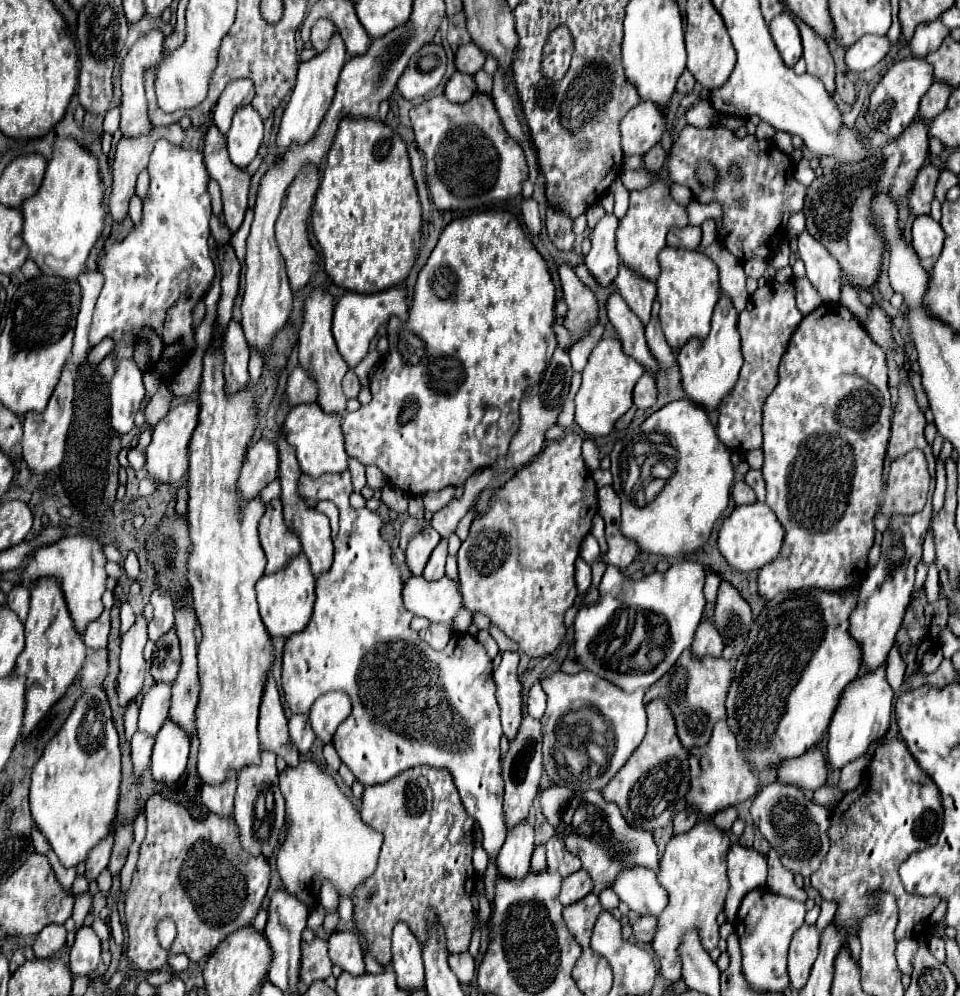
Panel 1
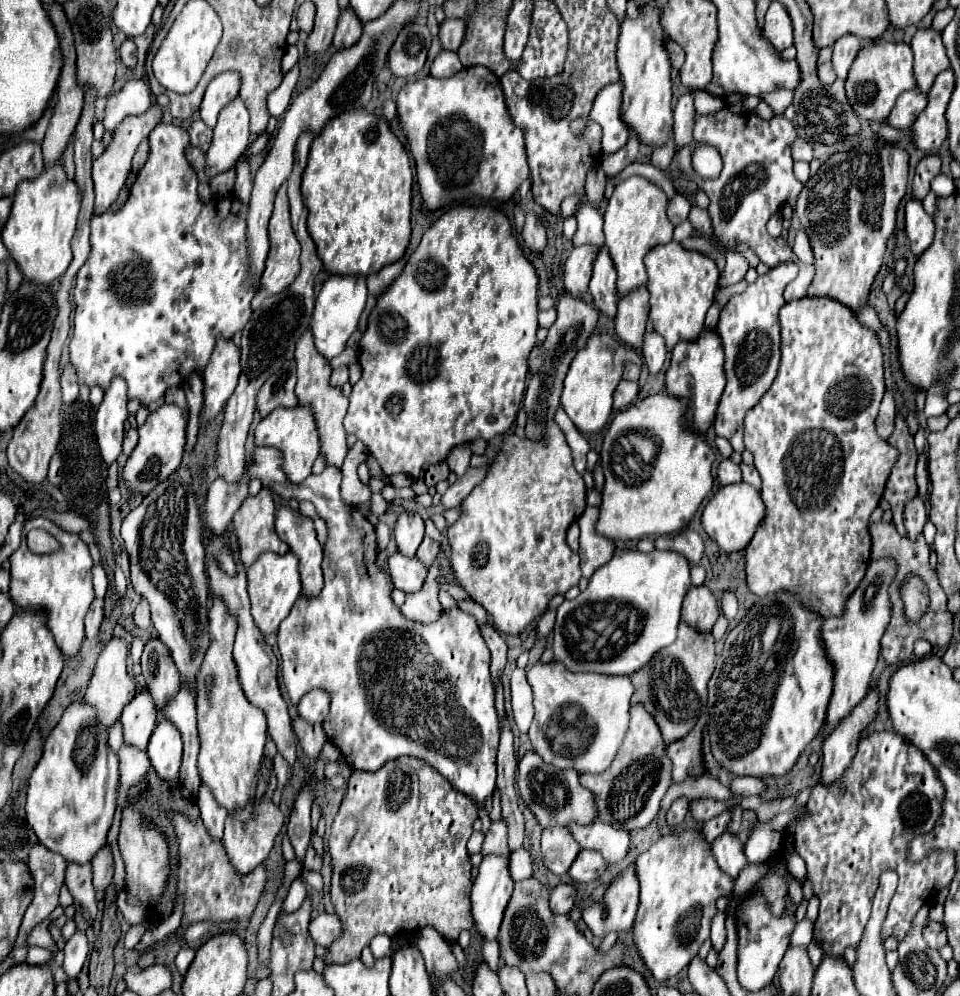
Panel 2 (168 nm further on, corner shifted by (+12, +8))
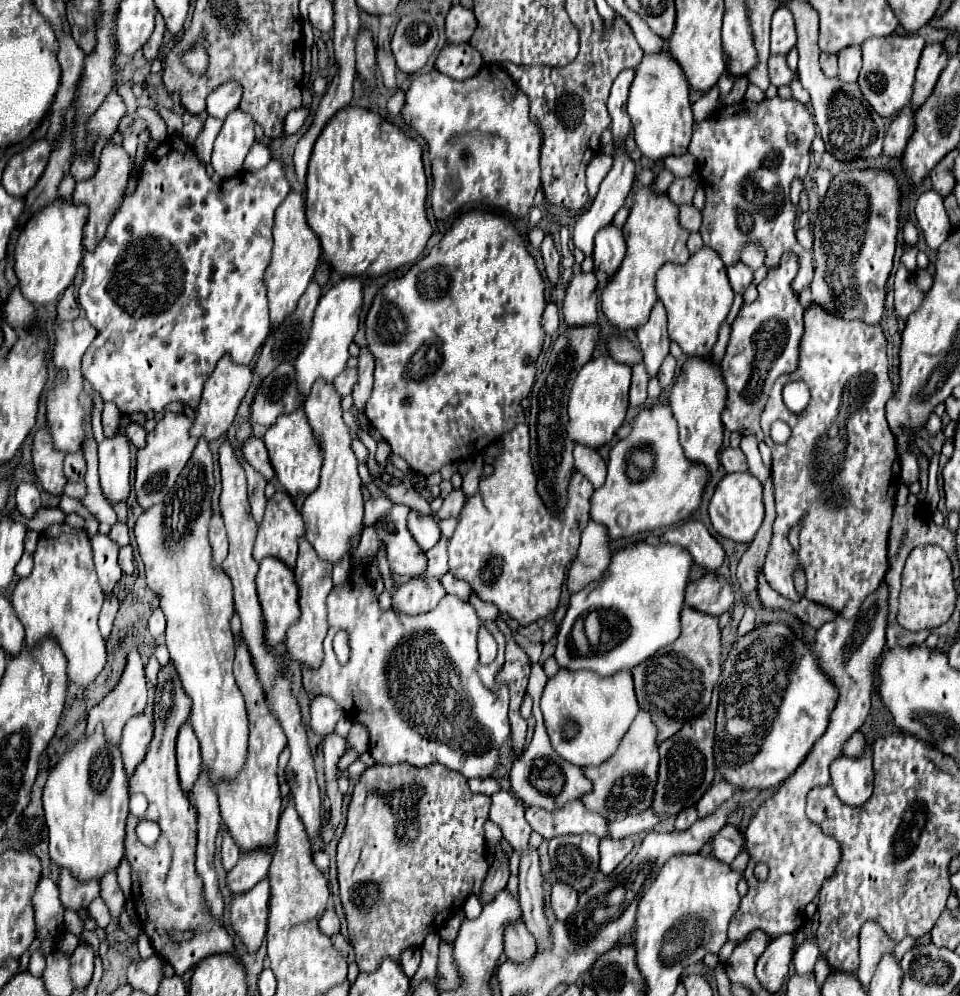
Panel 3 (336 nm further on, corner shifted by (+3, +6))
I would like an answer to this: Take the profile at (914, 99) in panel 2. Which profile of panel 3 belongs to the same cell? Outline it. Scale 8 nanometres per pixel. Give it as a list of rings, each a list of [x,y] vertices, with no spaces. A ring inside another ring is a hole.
[[[906,106],[890,124],[886,138],[884,138],[884,156],[890,158],[900,158],[910,136],[912,136],[912,124],[914,124],[914,112],[910,106]]]

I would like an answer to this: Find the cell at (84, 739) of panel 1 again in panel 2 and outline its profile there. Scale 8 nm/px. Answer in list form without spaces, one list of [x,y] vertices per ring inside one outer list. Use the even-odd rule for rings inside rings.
[[[73,702],[47,736],[41,760],[29,776],[27,822],[45,848],[59,852],[67,862],[85,864],[107,842],[117,784],[119,758],[107,744],[107,728],[99,724],[91,704]]]

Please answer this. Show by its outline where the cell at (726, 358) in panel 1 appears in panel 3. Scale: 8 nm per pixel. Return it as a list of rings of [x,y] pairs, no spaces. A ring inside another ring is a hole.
[[[688,358],[682,366],[682,372],[670,394],[670,408],[680,428],[680,444],[684,448],[684,456],[692,462],[698,462],[708,468],[710,476],[718,472],[718,450],[722,446],[722,410],[726,404],[726,388],[720,376],[718,366],[714,366],[708,358]]]

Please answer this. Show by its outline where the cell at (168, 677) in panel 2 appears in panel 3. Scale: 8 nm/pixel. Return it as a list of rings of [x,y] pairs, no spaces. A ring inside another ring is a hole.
[[[172,664],[164,666],[158,672],[158,686],[156,686],[156,700],[154,700],[154,738],[148,744],[146,758],[138,764],[138,768],[134,770],[134,774],[130,778],[130,794],[140,792],[148,798],[148,810],[144,812],[142,818],[154,820],[162,828],[158,842],[152,844],[152,846],[146,846],[138,840],[136,824],[142,818],[128,816],[128,822],[126,822],[126,858],[128,858],[128,864],[132,868],[132,896],[134,896],[140,926],[146,932],[146,936],[150,938],[156,954],[168,958],[178,976],[182,976],[188,968],[194,968],[206,956],[212,956],[212,954],[232,954],[232,956],[236,956],[234,938],[228,934],[222,920],[216,920],[210,914],[210,908],[206,906],[206,900],[204,900],[202,880],[196,876],[196,866],[194,866],[194,862],[196,862],[196,808],[192,808],[192,802],[190,802],[188,794],[184,794],[184,790],[180,788],[178,770],[176,770],[176,736],[178,736],[180,726],[188,720],[190,708],[192,708],[192,702],[188,700],[184,688],[182,688],[178,672],[174,670]],[[170,928],[192,930],[194,936],[190,940],[178,944],[168,936]]]

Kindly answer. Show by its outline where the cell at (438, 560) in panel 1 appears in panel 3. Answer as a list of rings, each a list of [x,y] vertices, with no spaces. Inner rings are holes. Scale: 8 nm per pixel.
[[[442,538],[434,548],[430,548],[430,550],[426,552],[428,566],[426,566],[426,570],[424,570],[424,576],[420,576],[422,580],[430,580],[430,578],[440,580],[440,578],[448,572],[448,554],[446,554],[446,546],[448,546],[448,540]]]

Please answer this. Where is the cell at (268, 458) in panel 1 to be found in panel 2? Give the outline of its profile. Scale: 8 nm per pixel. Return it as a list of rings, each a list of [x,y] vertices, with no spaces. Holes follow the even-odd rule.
[[[245,466],[243,478],[239,482],[227,482],[225,478],[217,478],[209,490],[207,490],[207,502],[205,502],[205,524],[213,532],[223,532],[229,528],[235,510],[243,504],[247,498],[247,486],[249,486],[249,470]]]

